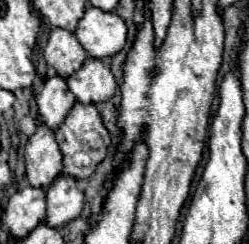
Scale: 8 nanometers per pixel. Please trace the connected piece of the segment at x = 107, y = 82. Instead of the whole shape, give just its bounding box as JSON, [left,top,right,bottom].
[68,57,116,103]

